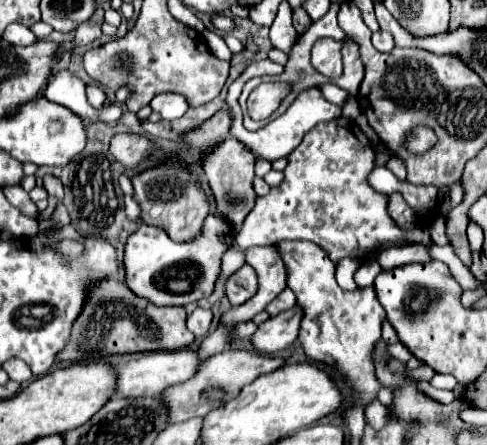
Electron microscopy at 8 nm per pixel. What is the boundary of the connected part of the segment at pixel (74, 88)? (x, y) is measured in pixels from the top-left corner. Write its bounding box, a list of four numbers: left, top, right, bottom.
[46,71,122,123]

